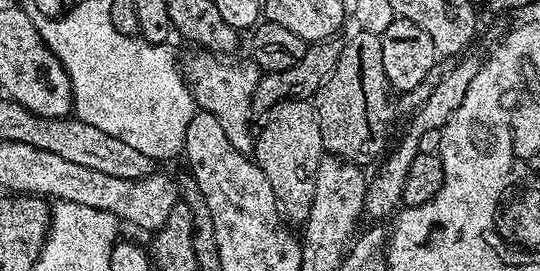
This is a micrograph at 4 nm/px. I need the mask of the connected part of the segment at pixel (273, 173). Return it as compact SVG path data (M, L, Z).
M309 99L280 102L265 117L266 125L257 133L252 159L264 170L264 178L272 182L272 194L276 194L278 207L287 221L305 222L310 216L312 202L312 160L310 148L322 148L322 135L318 115Z

